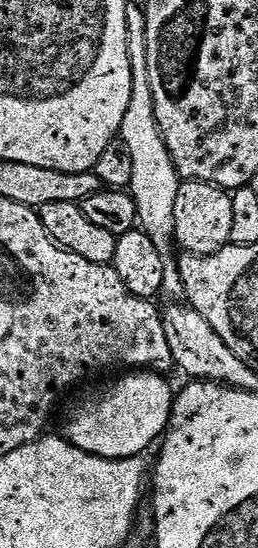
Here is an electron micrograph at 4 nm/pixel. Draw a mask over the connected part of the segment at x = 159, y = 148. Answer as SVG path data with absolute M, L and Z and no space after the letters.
M135 60L131 63L133 72L133 90L129 96L129 109L125 112L125 120L121 120L119 138L129 147L129 157L133 160L133 180L129 193L137 208L138 229L144 230L153 240L163 265L162 297L171 304L184 301L183 281L179 271L177 247L175 245L175 225L173 224L173 204L177 204L177 192L181 179L169 150L165 148L165 140L159 131L157 116L153 112L153 92L149 88L149 72L146 61Z

